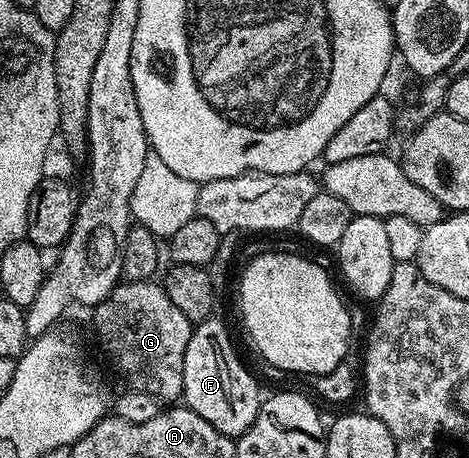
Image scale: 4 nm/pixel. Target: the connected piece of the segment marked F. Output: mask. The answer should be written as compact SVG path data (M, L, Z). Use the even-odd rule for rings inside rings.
M219 316L198 323L185 348L185 376L182 401L185 406L207 420L209 424L231 439L238 439L253 424L261 405L259 382L239 359L231 334Z

